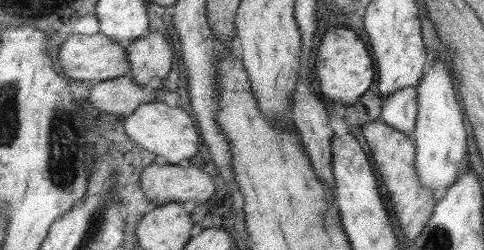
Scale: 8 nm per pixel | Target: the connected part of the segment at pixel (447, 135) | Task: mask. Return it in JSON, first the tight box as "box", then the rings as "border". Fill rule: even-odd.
{"box":[409,59,468,201],"border":[[[433,59],[429,63],[429,70],[421,76],[416,89],[416,116],[414,130],[409,135],[412,140],[415,155],[415,174],[421,187],[428,189],[433,194],[433,199],[437,201],[442,198],[446,189],[457,181],[463,170],[468,165],[468,155],[465,146],[465,129],[463,128],[462,111],[455,92],[455,81],[453,81],[447,64],[438,59]]]}

